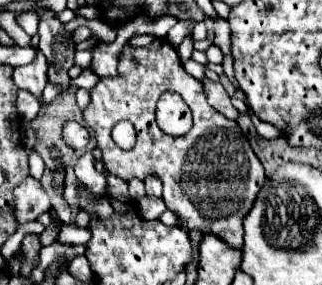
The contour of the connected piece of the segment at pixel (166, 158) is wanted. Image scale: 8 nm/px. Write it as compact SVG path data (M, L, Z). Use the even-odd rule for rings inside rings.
M155 41L149 47L139 47L139 49L125 45L123 53L119 55L119 75L115 79L101 79L93 87L91 103L83 111L83 119L85 119L85 125L95 133L97 147L103 151L103 163L111 175L117 175L123 181L131 181L131 179L145 181L149 175L159 177L159 181L163 183L163 201L165 201L167 209L179 217L181 229L199 231L203 235L215 235L221 241L225 241L227 245L231 245L233 249L243 247L243 217L249 213L249 209L265 181L263 165L255 157L255 153L249 147L249 141L243 135L243 131L239 129L239 125L233 119L227 119L225 115L215 111L207 103L201 81L197 81L185 73L177 51L167 41ZM163 91L179 93L193 111L193 127L183 137L171 137L157 127L155 105L157 105L159 97L163 95ZM121 119L131 121L137 131L137 143L129 151L117 147L115 141L111 139L111 129Z

